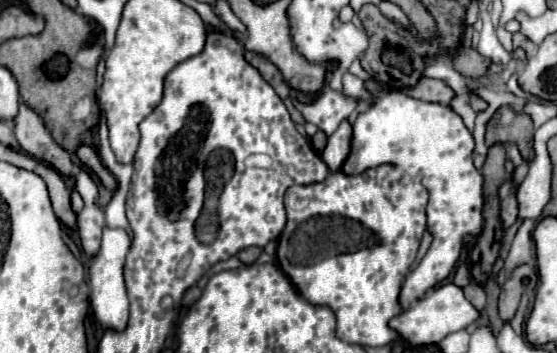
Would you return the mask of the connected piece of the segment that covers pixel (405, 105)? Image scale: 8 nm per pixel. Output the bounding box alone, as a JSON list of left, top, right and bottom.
[343,91,483,307]

